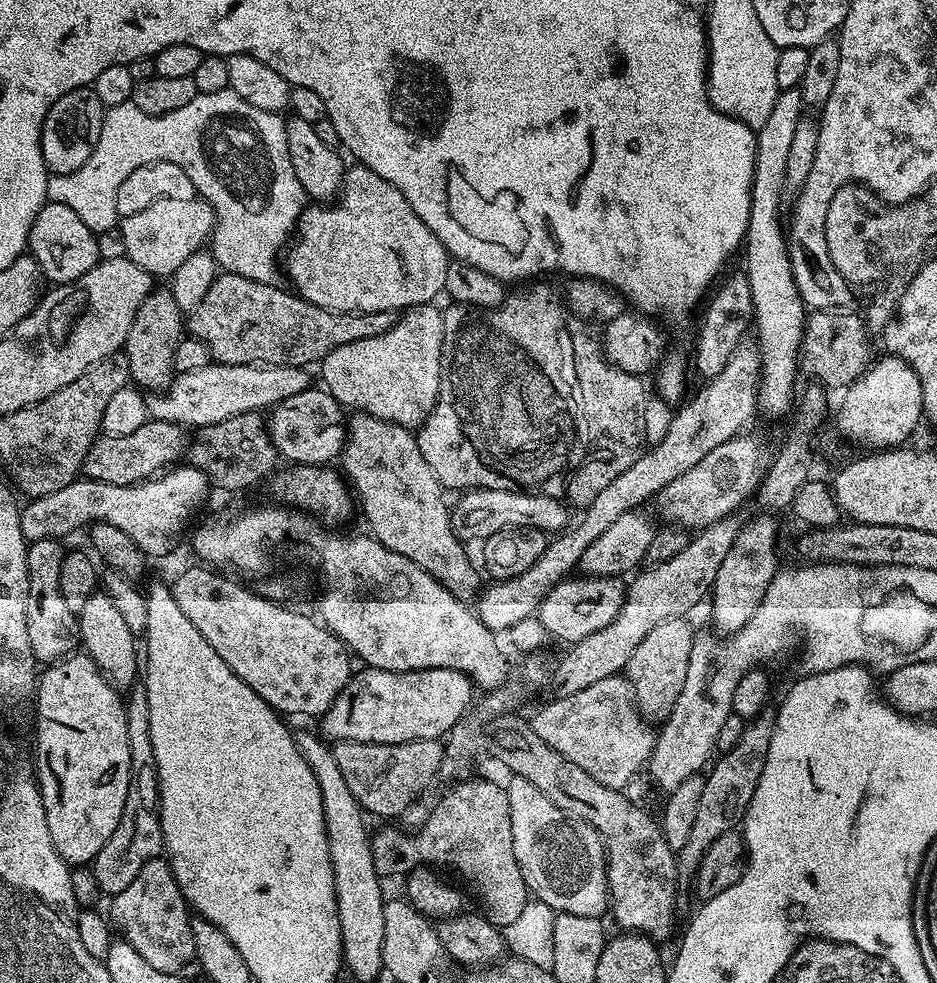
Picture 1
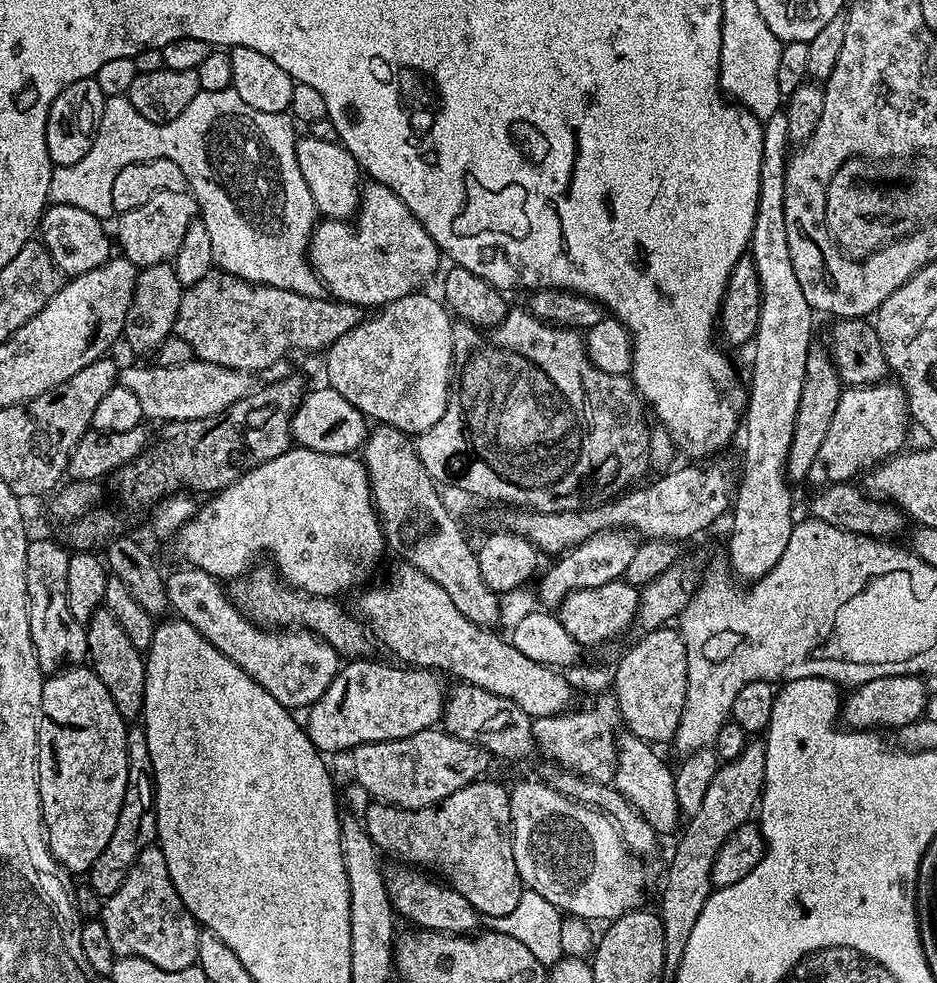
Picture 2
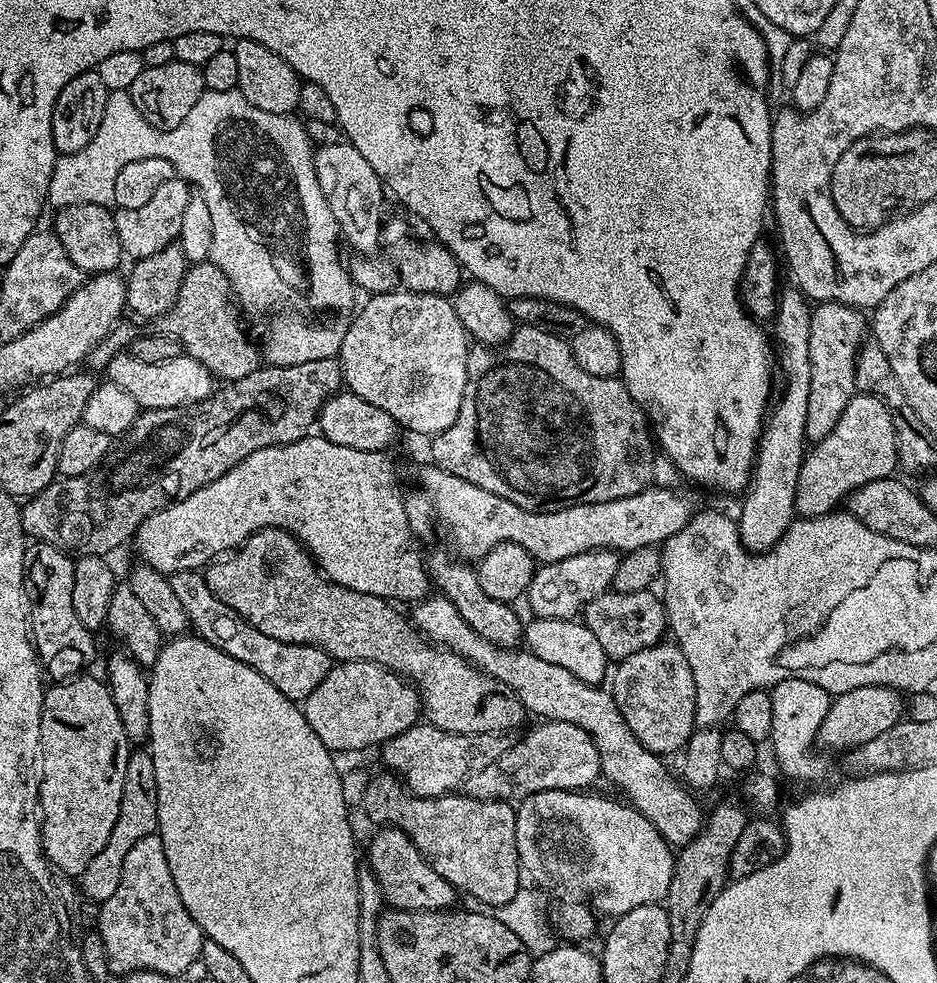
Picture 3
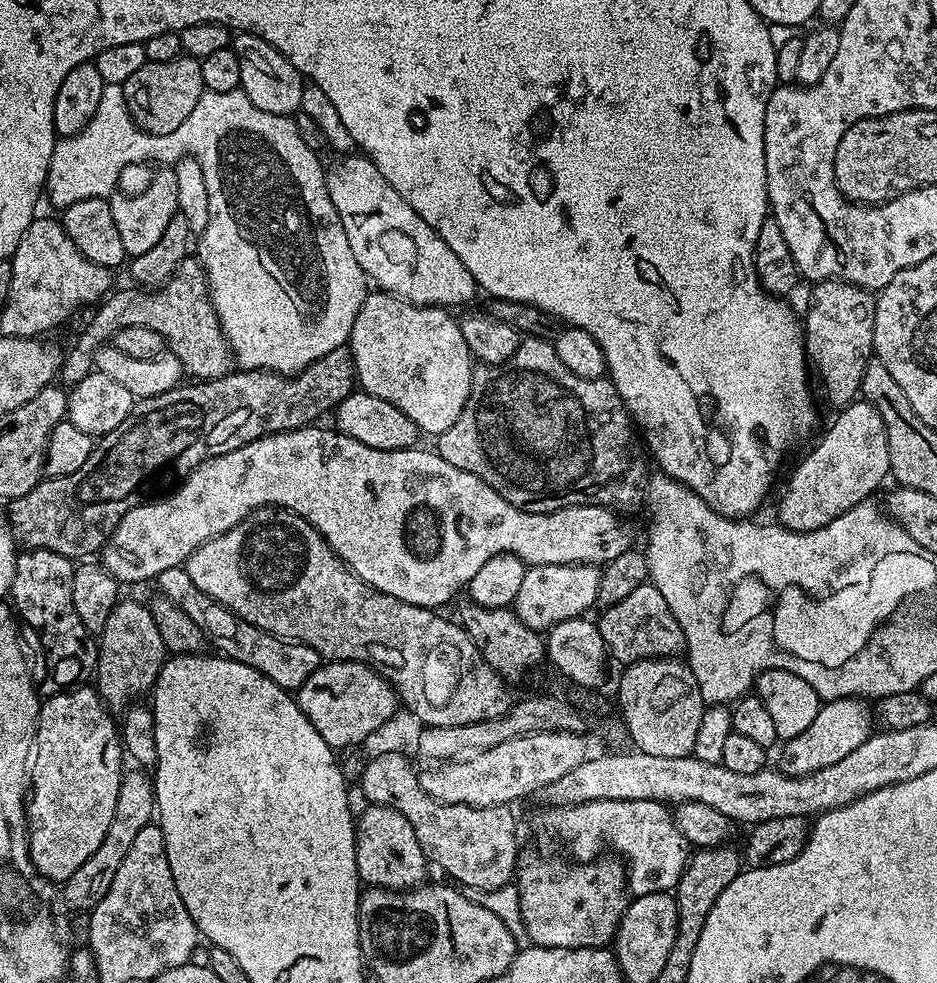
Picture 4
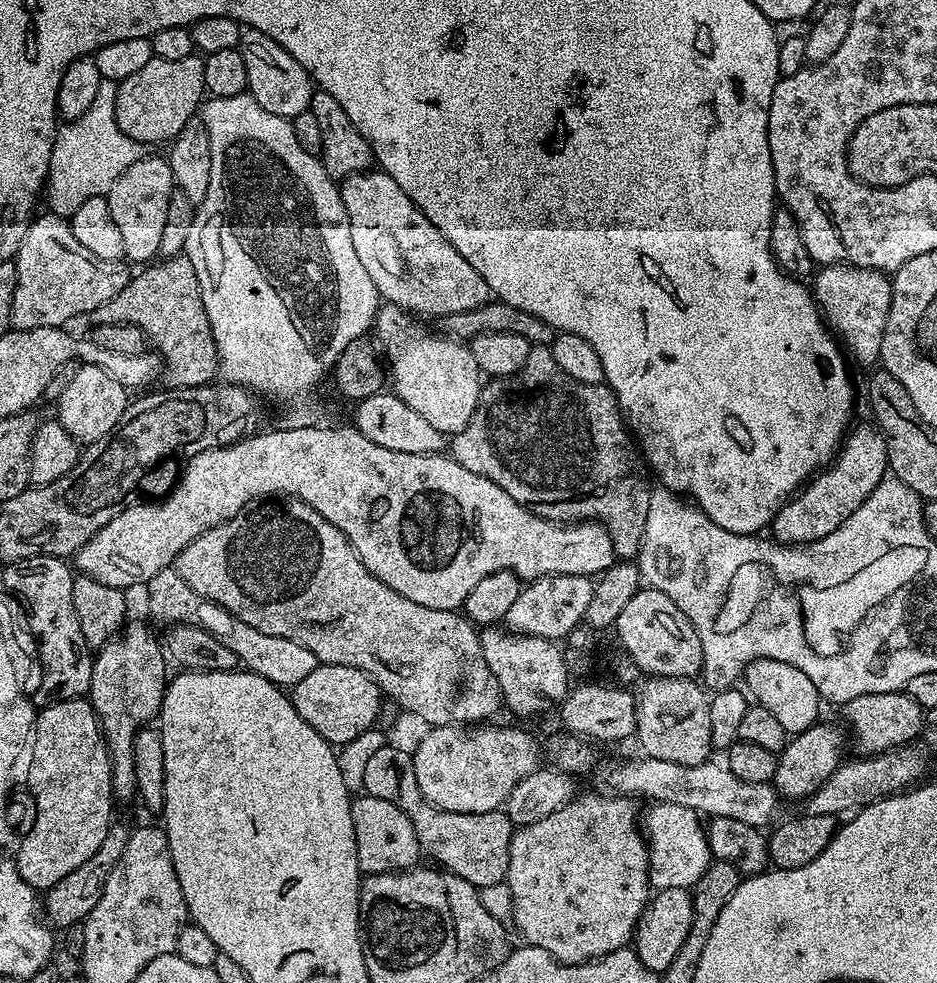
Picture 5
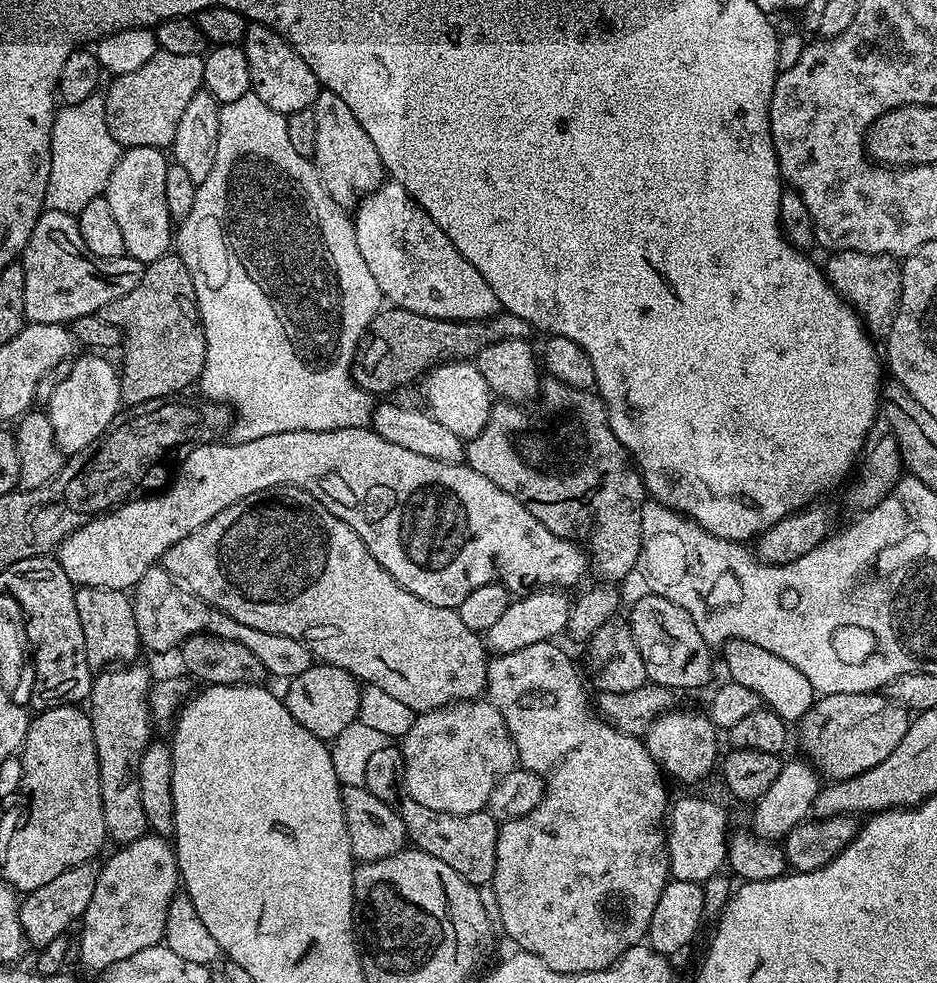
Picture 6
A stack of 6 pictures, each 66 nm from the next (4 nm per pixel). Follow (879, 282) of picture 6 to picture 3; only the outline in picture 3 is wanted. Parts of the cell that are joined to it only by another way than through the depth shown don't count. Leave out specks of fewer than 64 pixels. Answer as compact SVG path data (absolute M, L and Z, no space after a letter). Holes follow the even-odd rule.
M825 300L812 308L810 318L810 394L806 402L805 441L826 438L842 410L857 395L856 356L866 336L866 316L859 308Z

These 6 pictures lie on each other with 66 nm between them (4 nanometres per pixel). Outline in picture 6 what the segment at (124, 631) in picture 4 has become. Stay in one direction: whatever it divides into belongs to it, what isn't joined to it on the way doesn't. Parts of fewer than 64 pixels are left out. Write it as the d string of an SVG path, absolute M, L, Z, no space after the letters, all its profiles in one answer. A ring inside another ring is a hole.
M129 662L103 669L93 679L92 693L87 698L86 711L92 717L94 746L98 754L106 830L108 836L116 839L116 844L120 846L142 838L149 831L146 813L142 811L142 794L138 790L136 771L150 742L151 736L148 735L154 729L148 710L148 694L153 683L154 676L140 662Z

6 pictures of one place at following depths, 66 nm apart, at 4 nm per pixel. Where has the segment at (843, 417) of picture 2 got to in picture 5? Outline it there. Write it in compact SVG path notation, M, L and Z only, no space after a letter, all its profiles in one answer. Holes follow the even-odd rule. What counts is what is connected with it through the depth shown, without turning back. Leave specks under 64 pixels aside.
M875 423L858 424L845 435L832 463L821 468L776 512L770 525L770 536L776 543L803 546L826 538L826 534L838 530L838 526L842 526L885 479L889 467L884 436Z

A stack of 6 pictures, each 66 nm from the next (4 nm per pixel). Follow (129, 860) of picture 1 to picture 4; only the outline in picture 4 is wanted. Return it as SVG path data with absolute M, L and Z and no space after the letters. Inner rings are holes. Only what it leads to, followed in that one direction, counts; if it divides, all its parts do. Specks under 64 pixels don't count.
M144 770L125 771L118 786L118 806L114 806L114 819L110 822L110 830L106 838L102 838L102 846L70 874L70 878L63 881L64 896L62 900L65 905L69 904L69 909L77 912L91 912L102 898L106 897L106 892L110 884L114 881L114 874L118 871L118 866L130 851L134 838L141 833L142 828L151 825L154 820L156 810L156 785L153 777Z

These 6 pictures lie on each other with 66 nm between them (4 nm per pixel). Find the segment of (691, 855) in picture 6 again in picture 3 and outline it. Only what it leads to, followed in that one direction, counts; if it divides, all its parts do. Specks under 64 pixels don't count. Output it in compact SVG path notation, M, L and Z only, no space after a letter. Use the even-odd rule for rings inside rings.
M555 788L554 790L546 790L545 792L535 792L529 796L523 797L519 801L516 808L516 845L518 846L518 858L520 859L520 867L526 873L533 885L541 886L545 884L552 892L565 892L567 899L572 902L588 902L591 896L600 895L600 908L608 915L608 918L615 918L626 914L630 910L634 910L634 906L646 906L647 904L660 904L667 901L668 891L670 890L670 880L674 874L676 866L676 857L674 855L673 845L660 836L656 827L653 826L643 816L638 809L629 806L627 803L615 804L612 800L607 800L604 796L584 796L580 790L565 790L563 788Z

